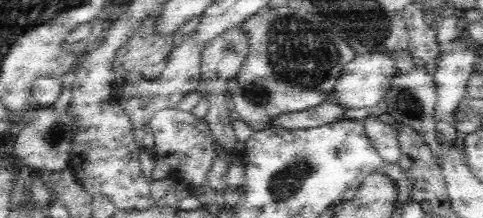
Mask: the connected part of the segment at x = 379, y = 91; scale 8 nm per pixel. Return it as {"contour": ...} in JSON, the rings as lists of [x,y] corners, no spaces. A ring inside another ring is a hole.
{"contour":[[[366,52],[355,58],[344,66],[342,75],[336,79],[334,89],[328,101],[333,101],[347,109],[360,109],[375,107],[384,102],[388,93],[391,93],[391,83],[397,75],[396,62],[386,52]]]}

